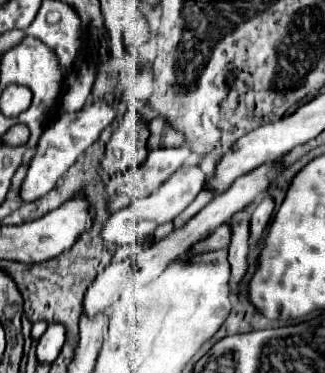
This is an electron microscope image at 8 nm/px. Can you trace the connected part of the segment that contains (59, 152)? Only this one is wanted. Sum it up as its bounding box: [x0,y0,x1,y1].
[19,99,117,203]

